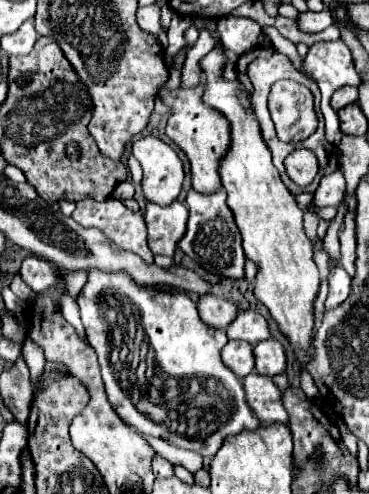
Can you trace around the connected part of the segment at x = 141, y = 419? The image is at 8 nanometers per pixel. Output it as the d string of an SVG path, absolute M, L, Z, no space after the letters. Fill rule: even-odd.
M90 268L88 282L78 294L78 306L88 342L96 350L102 368L108 400L116 414L138 432L212 458L224 444L224 438L236 436L242 430L256 430L262 424L246 402L242 380L226 368L220 358L220 350L228 342L226 332L208 328L198 316L196 302L186 292L164 292L156 286L138 286L126 272L108 274ZM156 364L160 364L164 376L176 376L176 380L160 380L160 408L166 412L162 424L140 410L144 396L140 392L140 378L136 376L138 366L154 366L156 370Z

